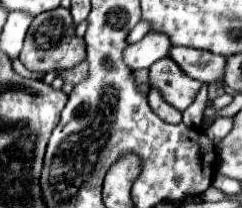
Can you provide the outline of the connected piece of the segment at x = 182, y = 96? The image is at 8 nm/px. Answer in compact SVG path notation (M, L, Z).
M163 57L153 63L149 69L149 79L151 85L161 89L163 97L179 111L185 111L193 103L201 87L201 83L187 77L171 57Z

